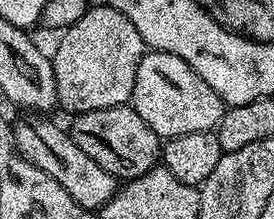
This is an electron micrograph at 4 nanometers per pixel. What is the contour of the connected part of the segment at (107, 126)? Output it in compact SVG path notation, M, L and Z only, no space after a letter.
M125 104L114 108L98 108L94 112L82 112L71 119L70 133L74 144L98 164L98 168L106 168L117 180L137 178L155 168L162 158L162 139L155 134L138 116L131 105Z

